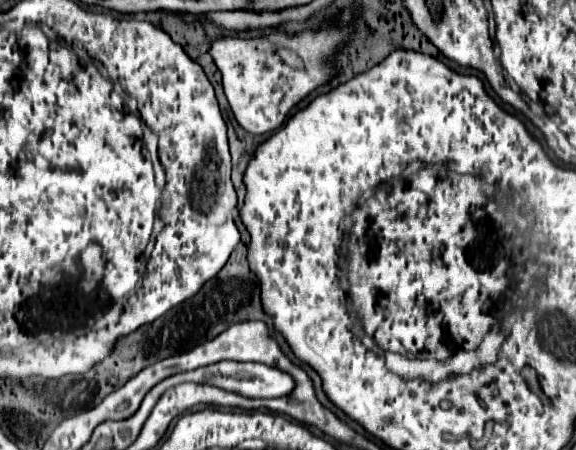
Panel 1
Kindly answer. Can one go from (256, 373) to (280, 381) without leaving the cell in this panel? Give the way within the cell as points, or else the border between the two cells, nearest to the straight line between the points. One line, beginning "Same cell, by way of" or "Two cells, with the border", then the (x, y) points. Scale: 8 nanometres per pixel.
Same cell, by way of (268, 375)

